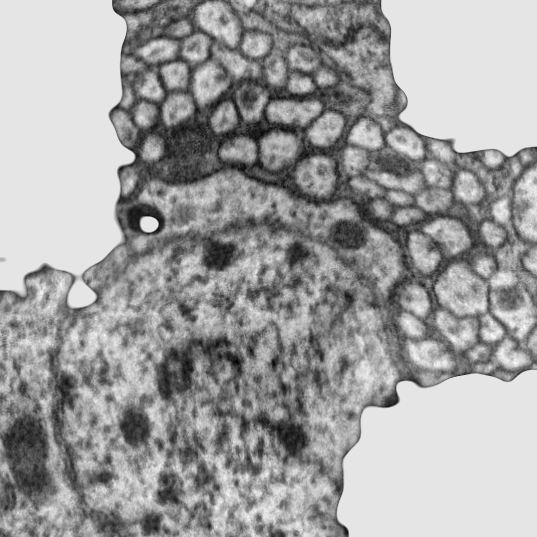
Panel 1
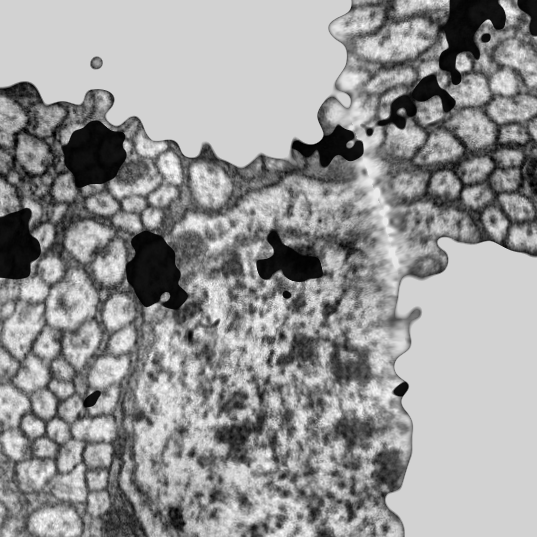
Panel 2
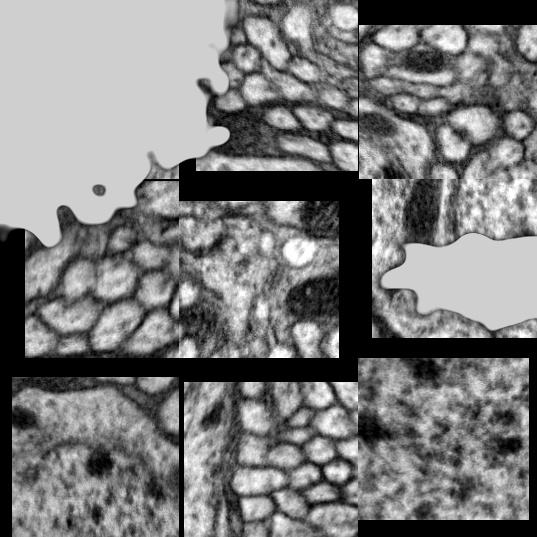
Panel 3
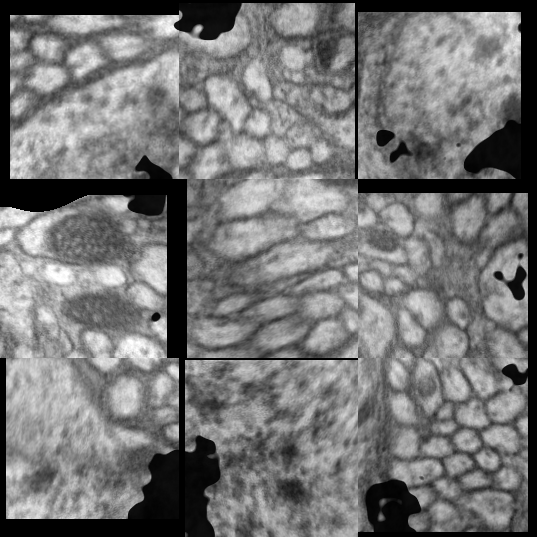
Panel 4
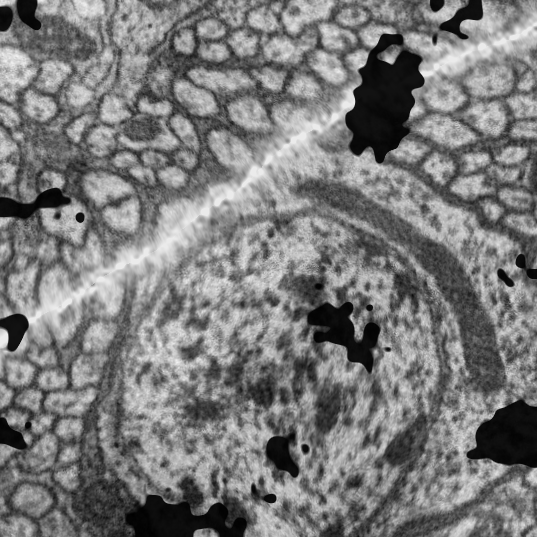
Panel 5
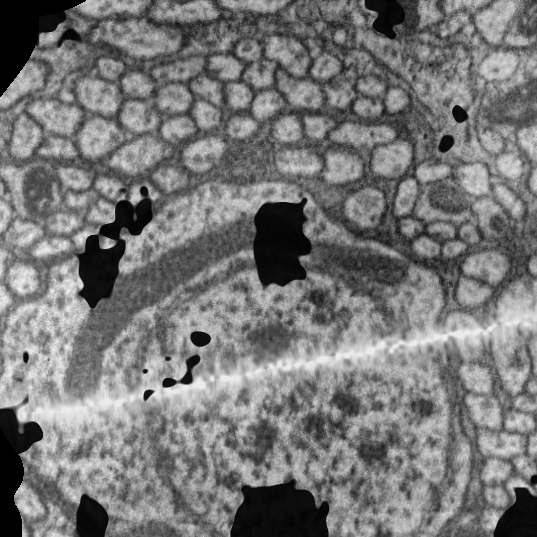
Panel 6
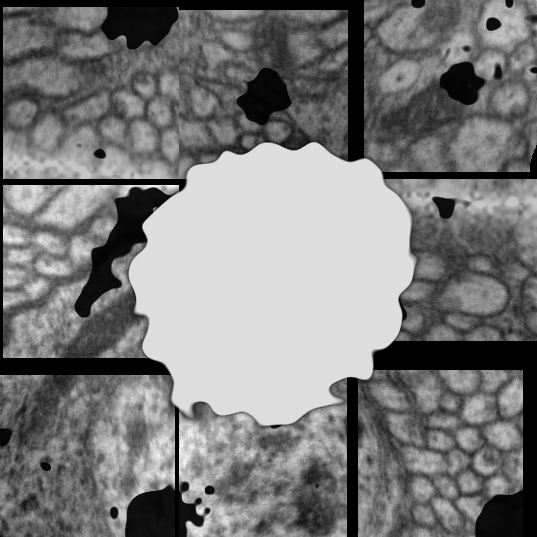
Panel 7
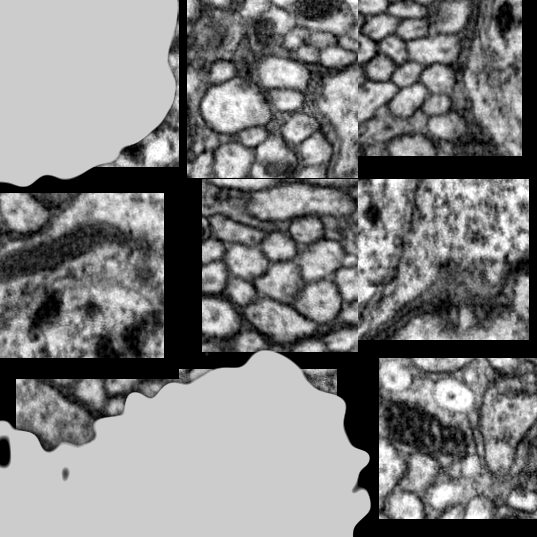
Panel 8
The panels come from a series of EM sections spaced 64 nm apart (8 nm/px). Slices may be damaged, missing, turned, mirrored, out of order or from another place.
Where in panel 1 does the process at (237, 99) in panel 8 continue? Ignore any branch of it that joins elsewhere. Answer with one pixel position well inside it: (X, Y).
(484, 266)

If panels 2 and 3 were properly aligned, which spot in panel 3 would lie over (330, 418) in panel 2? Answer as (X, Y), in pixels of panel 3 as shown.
(390, 424)

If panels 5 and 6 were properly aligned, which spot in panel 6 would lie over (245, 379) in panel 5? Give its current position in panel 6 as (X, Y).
(339, 416)

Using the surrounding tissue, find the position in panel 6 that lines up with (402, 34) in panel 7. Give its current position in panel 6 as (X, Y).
(498, 27)

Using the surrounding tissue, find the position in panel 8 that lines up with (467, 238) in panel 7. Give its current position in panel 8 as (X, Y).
(226, 42)

